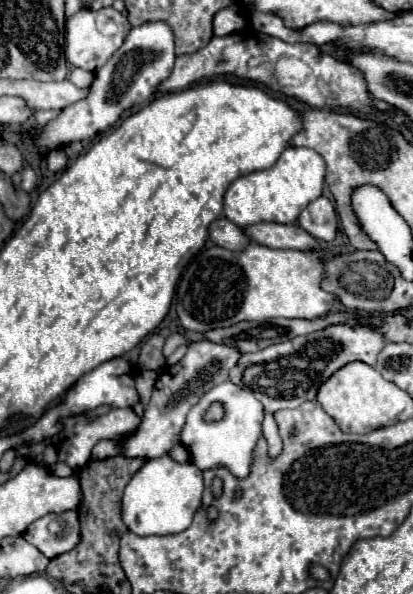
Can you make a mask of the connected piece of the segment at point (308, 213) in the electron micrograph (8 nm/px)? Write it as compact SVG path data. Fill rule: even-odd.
M324 196L310 202L298 216L298 224L320 242L330 242L338 230L338 216L332 202Z

